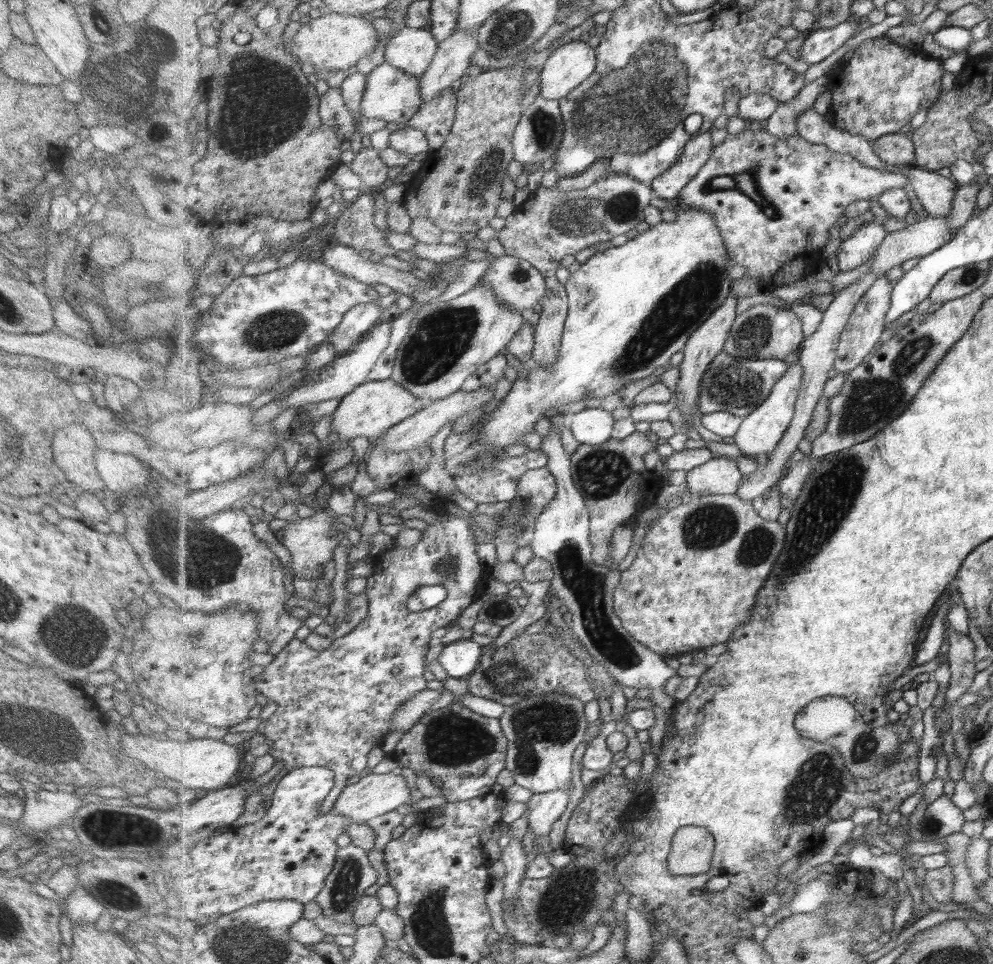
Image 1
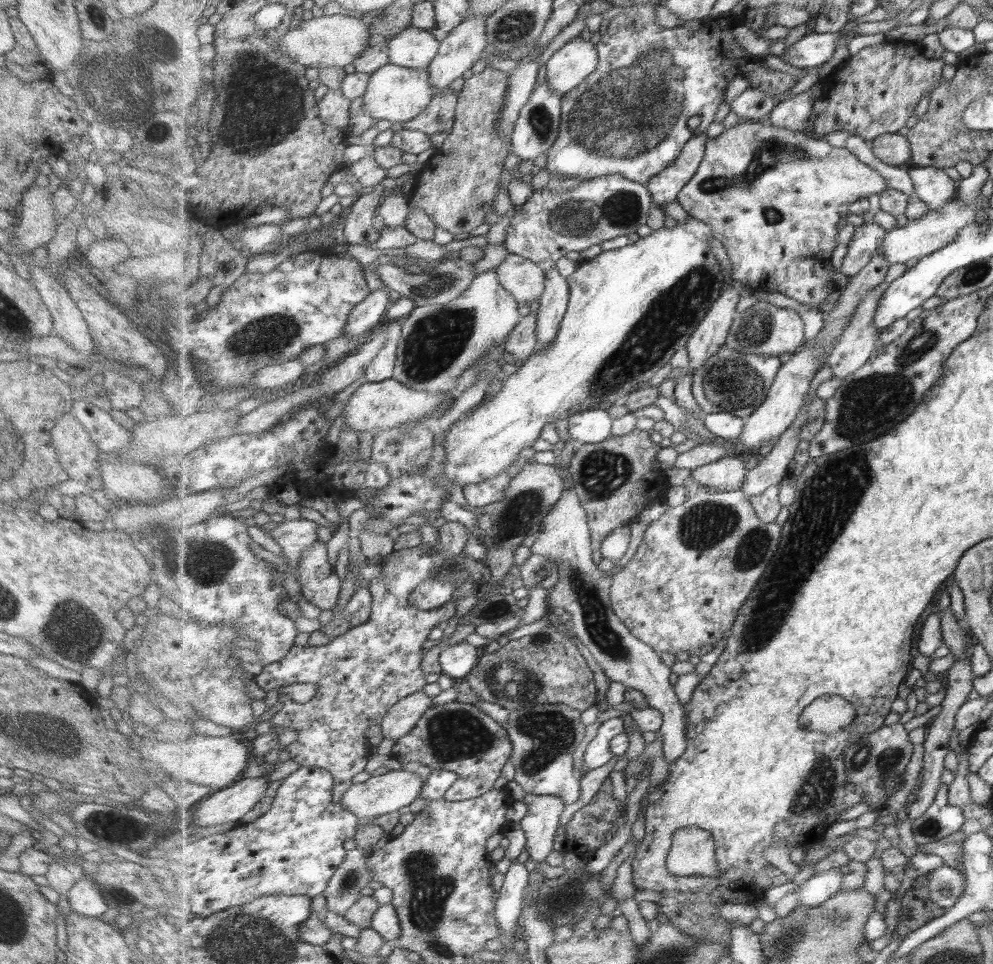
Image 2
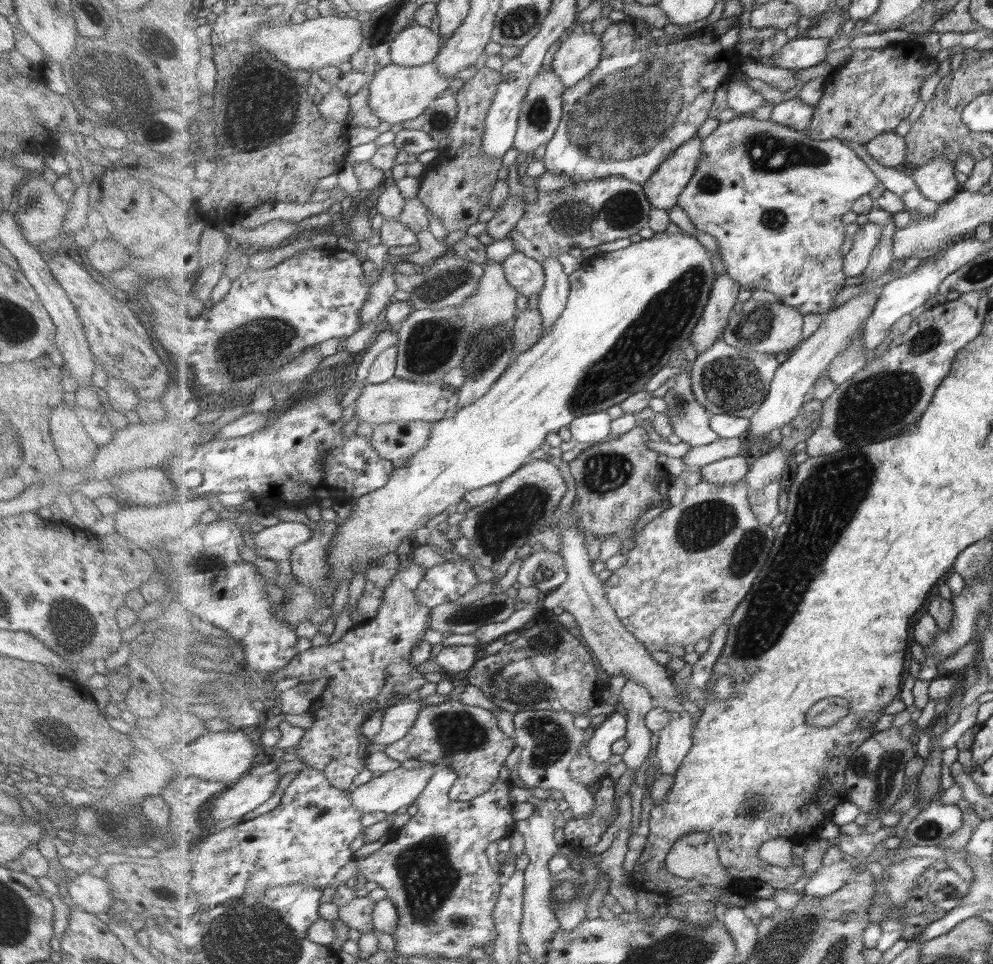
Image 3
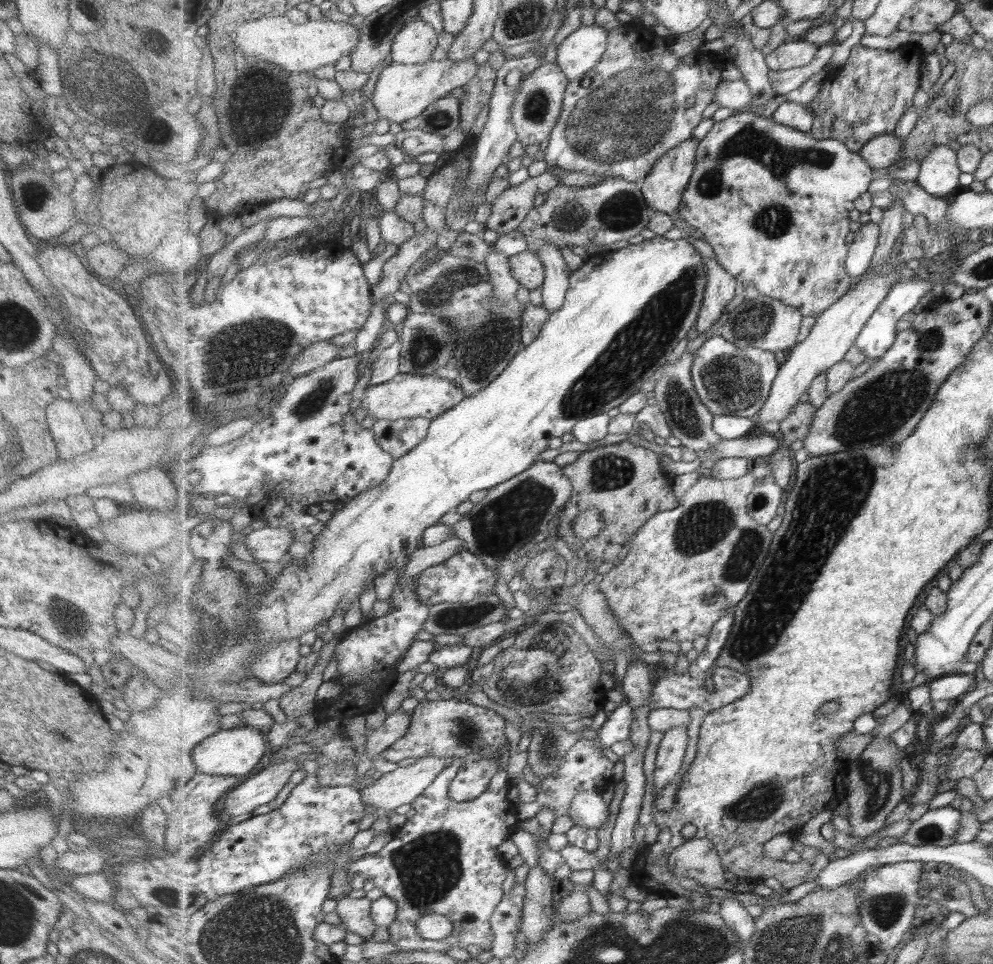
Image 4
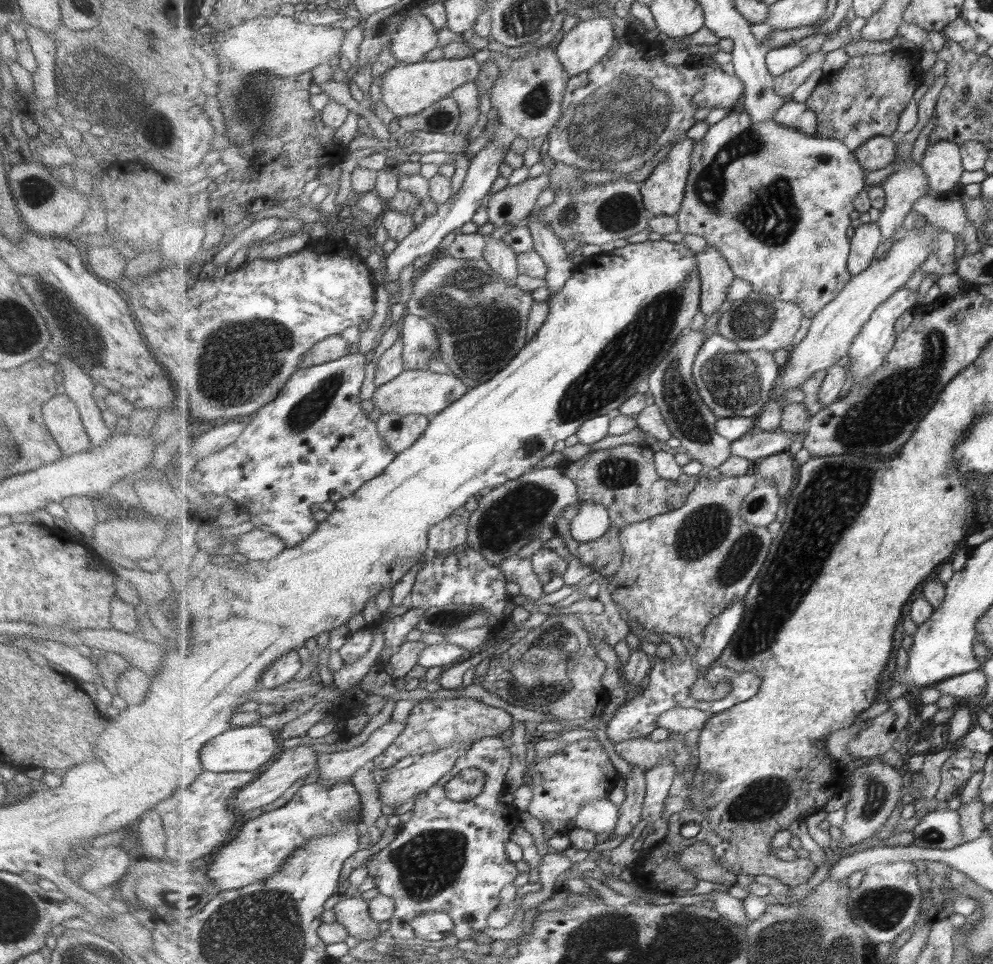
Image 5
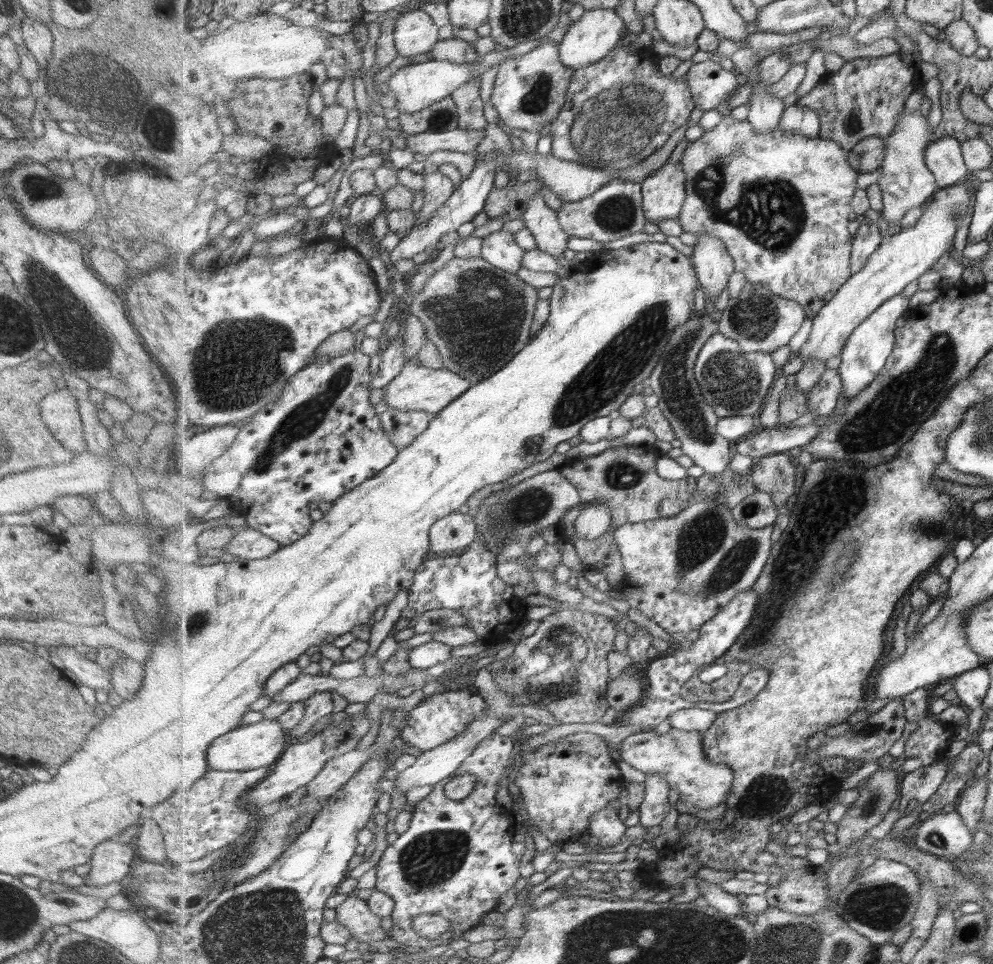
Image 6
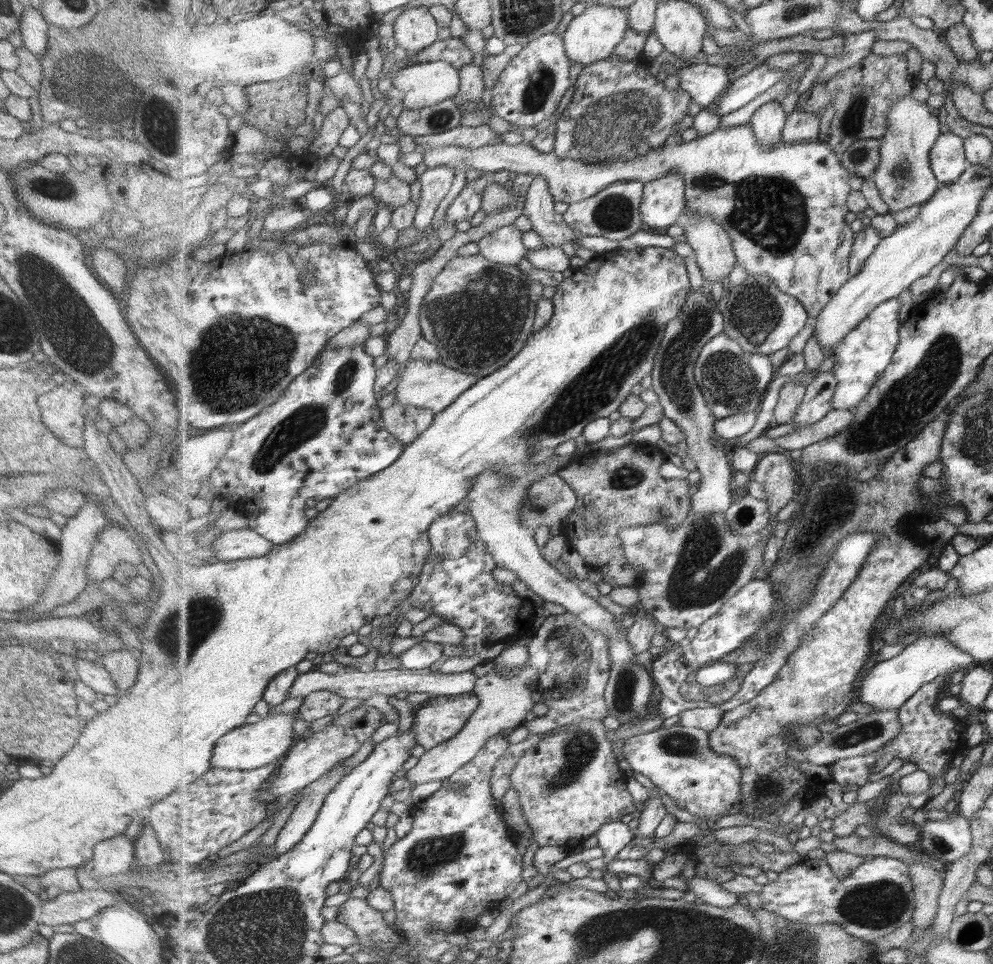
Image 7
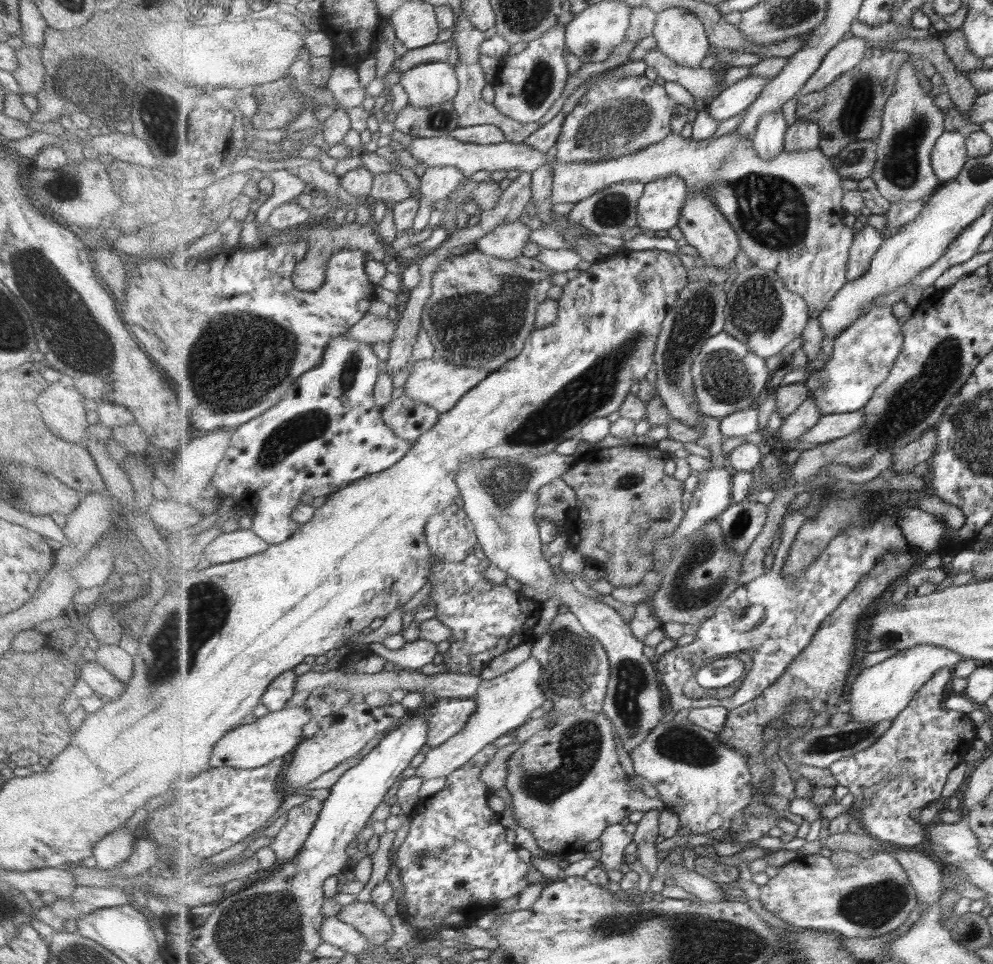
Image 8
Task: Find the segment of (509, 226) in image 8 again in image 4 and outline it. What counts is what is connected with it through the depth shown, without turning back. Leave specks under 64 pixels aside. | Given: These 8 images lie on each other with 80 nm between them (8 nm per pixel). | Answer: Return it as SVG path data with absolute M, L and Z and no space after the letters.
M491 244L491 252L484 263L490 272L490 283L494 288L492 300L494 302L507 302L514 300L519 290L519 281L513 276L511 257L501 253Z

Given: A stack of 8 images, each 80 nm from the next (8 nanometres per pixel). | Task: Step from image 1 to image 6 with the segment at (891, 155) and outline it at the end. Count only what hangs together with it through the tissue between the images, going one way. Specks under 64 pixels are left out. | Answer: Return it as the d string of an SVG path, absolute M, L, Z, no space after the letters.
M879 137L861 140L847 152L847 160L861 174L880 171L886 160L886 140Z

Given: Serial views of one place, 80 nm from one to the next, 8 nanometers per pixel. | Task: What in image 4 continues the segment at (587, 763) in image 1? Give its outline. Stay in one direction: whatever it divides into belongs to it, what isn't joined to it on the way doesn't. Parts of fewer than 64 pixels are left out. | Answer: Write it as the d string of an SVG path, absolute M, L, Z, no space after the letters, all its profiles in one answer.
M622 703L613 712L599 720L599 749L611 748L616 743L630 739L631 726L635 722L634 708L628 703Z

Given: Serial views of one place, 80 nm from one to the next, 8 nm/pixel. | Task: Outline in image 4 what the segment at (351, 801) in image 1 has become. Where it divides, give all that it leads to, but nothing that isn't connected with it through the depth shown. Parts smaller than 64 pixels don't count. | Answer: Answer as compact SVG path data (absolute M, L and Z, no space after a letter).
M427 756L425 759L416 759L415 763L407 767L399 767L395 772L382 775L362 791L362 801L366 806L374 806L382 813L393 813L399 806L412 804L418 796L421 796L429 785L447 768L451 763L445 756Z

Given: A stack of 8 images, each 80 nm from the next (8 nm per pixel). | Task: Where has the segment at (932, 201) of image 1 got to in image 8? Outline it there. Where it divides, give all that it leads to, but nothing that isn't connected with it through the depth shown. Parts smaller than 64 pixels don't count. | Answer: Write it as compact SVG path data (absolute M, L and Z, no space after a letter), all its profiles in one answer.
M945 132L932 153L935 175L942 183L955 181L970 160L966 148L967 138L959 132Z

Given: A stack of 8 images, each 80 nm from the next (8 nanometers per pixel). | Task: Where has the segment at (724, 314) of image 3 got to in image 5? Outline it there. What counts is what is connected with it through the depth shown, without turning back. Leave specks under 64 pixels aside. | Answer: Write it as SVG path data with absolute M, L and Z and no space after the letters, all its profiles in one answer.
M709 245L696 254L697 264L702 276L702 300L700 310L705 314L705 320L711 318L729 296L731 284L736 274L731 270L729 261Z

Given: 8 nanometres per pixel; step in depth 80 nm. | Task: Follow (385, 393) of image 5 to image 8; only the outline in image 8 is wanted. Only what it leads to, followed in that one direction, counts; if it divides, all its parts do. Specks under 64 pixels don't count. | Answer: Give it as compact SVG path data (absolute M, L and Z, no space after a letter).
M440 356L420 361L411 360L411 364L412 371L404 385L403 395L436 408L441 413L452 411L459 400L465 398L468 392L490 375L488 370L453 364Z

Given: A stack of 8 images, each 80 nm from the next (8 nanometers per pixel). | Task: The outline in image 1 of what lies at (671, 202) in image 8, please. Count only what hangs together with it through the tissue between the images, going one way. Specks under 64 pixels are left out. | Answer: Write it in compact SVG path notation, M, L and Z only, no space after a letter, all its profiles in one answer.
M711 131L694 137L687 144L678 163L650 185L654 193L669 201L681 196L683 189L701 173L703 166L711 159L715 146Z

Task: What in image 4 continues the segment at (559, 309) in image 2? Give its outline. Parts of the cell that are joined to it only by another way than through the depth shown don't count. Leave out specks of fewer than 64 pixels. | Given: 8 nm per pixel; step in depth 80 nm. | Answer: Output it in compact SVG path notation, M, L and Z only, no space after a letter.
M547 244L539 249L538 256L546 266L546 282L541 286L543 304L549 314L555 314L565 304L572 272L559 247L553 244Z

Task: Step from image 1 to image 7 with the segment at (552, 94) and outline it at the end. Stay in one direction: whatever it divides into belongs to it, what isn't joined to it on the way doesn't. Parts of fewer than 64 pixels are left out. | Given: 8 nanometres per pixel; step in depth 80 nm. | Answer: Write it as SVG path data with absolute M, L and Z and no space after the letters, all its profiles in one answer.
M588 4L585 10L574 17L567 29L562 34L565 41L566 53L571 62L581 66L590 65L609 58L615 48L621 44L621 40L630 28L629 11L616 6L597 6Z

